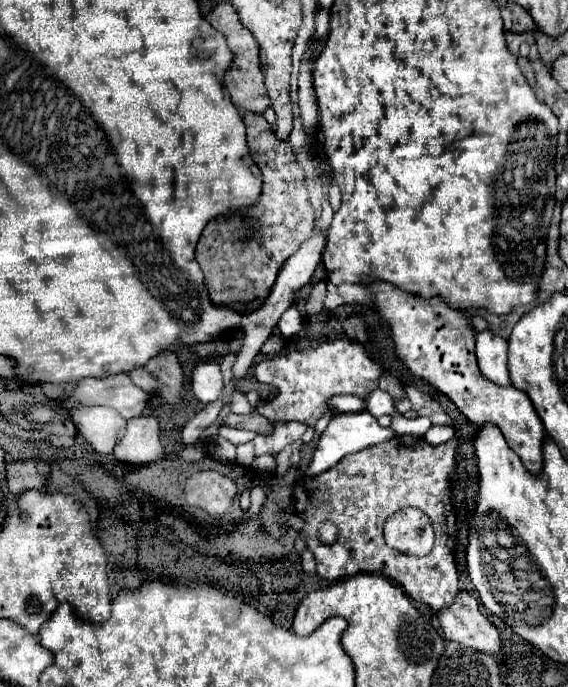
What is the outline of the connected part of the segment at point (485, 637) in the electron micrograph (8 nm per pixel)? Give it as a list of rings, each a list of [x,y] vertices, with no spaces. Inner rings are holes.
[[[459,591],[453,603],[437,613],[443,637],[447,641],[457,641],[477,651],[499,655],[501,637],[499,629],[483,615],[479,601],[467,593]]]

